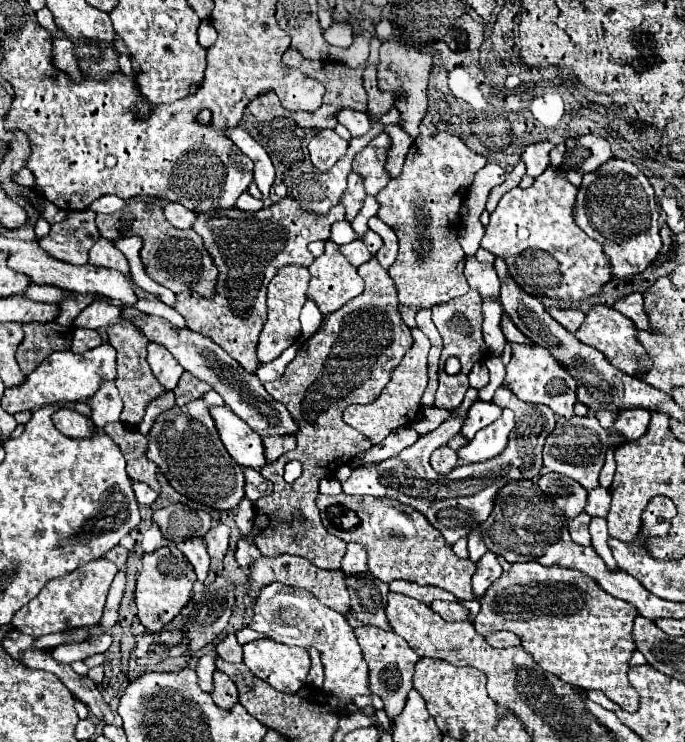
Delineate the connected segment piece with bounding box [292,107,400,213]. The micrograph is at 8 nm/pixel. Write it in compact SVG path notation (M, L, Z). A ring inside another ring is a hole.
M392 107L392 109L390 109L388 113L384 113L378 121L374 121L374 119L370 117L370 123L372 123L370 133L366 133L364 137L356 137L356 139L351 139L349 131L342 124L338 123L334 131L343 139L347 141L350 140L346 155L340 157L340 161L338 161L332 169L328 169L328 171L312 171L312 173L306 173L306 175L302 175L300 179L296 179L294 185L292 185L292 197L294 197L294 199L302 205L302 209L306 209L306 211L312 211L312 213L328 213L328 209L334 207L334 205L338 203L338 199L342 199L342 193L344 193L344 189L346 189L346 179L348 179L348 175L350 175L350 171L352 171L352 159L354 159L354 155L356 155L360 149L364 149L364 145L368 145L368 141L372 141L376 135L380 135L384 127L396 125L398 121L400 121L400 113L396 113L396 109Z

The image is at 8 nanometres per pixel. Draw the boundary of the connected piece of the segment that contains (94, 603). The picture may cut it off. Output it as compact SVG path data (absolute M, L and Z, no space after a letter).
M96 559L68 573L66 577L48 581L48 585L28 605L16 611L16 615L12 617L14 629L20 633L28 633L32 637L40 637L48 633L60 633L72 627L98 625L102 617L102 609L106 605L106 595L108 595L108 589L112 585L116 571L118 567L112 561Z

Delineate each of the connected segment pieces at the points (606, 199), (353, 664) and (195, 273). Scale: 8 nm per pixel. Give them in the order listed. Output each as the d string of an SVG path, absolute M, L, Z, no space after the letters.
M610 159L596 171L582 175L574 205L574 221L588 237L602 245L612 261L612 275L616 279L630 279L656 259L662 247L658 217L654 189L632 161Z
M272 583L260 591L260 597L254 605L254 621L252 629L268 635L270 639L284 645L300 645L300 647L316 647L322 655L324 665L324 695L330 705L342 705L346 711L358 711L352 705L354 695L368 695L368 669L362 659L360 645L354 637L354 629L348 625L344 615L328 609L320 603L312 593L304 589L294 589L288 585Z
M128 201L124 209L112 215L96 215L96 225L102 237L108 239L120 239L130 235L140 235L144 245L140 249L140 259L144 263L144 269L150 279L156 283L168 287L174 293L184 293L186 289L200 293L202 297L212 297L212 289L218 277L218 269L206 251L202 237L194 233L192 229L176 229L172 227L162 207L148 201Z

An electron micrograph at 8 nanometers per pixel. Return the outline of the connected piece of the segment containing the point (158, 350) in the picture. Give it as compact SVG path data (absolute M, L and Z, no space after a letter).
M156 343L148 345L148 365L164 389L174 389L180 375L184 373L182 365L170 355L170 351Z

